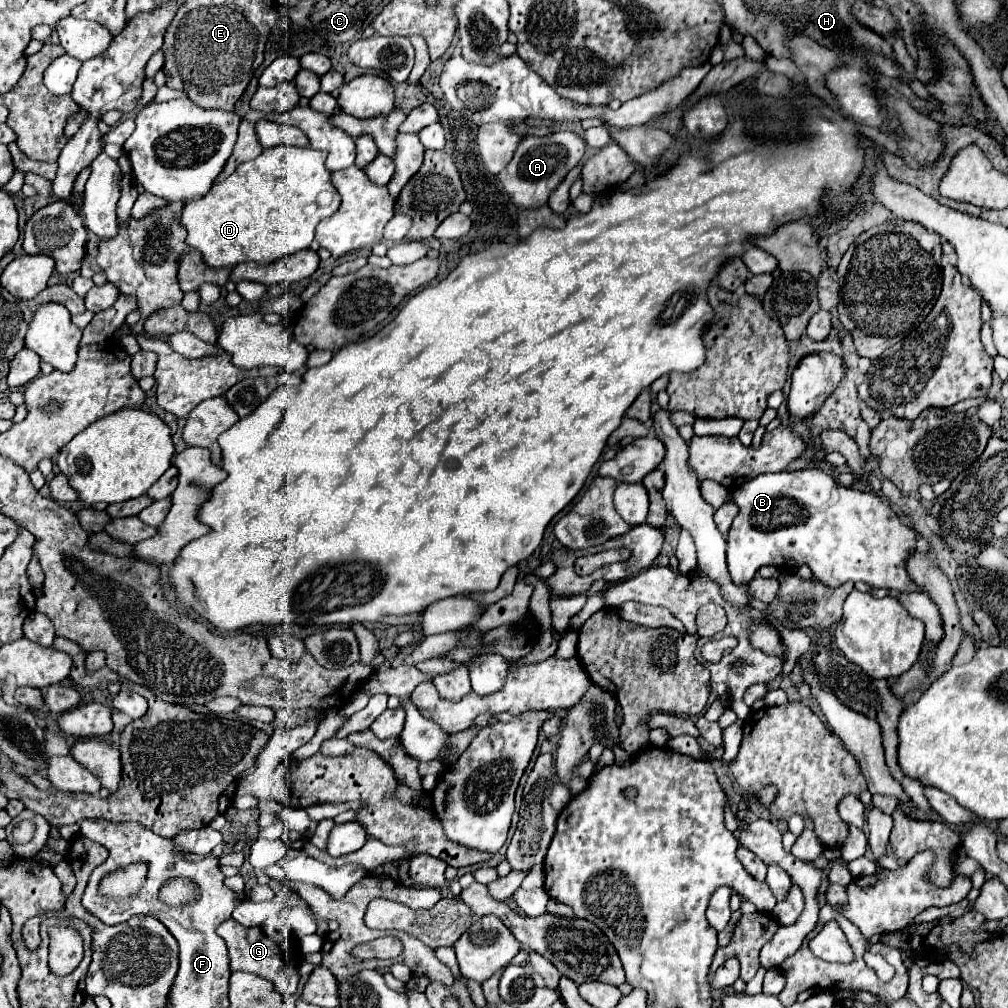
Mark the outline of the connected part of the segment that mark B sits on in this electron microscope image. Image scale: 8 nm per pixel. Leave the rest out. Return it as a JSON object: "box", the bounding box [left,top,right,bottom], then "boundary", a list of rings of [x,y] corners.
{"box":[727,468,919,592],"boundary":[[[811,468],[811,470],[799,470],[799,472],[761,474],[761,476],[753,478],[753,480],[749,480],[749,482],[741,484],[737,490],[733,490],[733,502],[737,504],[739,514],[737,514],[737,518],[733,520],[731,530],[749,530],[749,532],[751,532],[751,540],[755,540],[755,544],[751,544],[751,546],[727,546],[727,566],[729,566],[729,574],[731,574],[733,584],[737,584],[737,586],[749,584],[749,582],[753,580],[753,576],[757,574],[757,570],[759,570],[761,566],[765,566],[765,564],[767,564],[767,566],[776,567],[787,566],[787,564],[789,564],[789,568],[795,566],[795,564],[797,564],[797,566],[807,564],[807,566],[811,568],[813,576],[815,576],[821,584],[825,584],[825,586],[829,586],[829,588],[837,588],[837,586],[841,586],[841,584],[845,584],[845,582],[859,582],[859,580],[861,580],[861,582],[865,582],[865,584],[869,584],[869,586],[873,586],[873,588],[889,588],[889,590],[897,590],[897,592],[917,590],[917,586],[915,586],[915,584],[911,582],[911,578],[907,576],[905,560],[907,560],[909,552],[915,550],[915,544],[917,544],[919,536],[917,536],[909,526],[905,526],[905,524],[897,518],[897,514],[891,510],[891,506],[885,504],[885,502],[883,502],[877,494],[873,494],[873,492],[861,492],[861,490],[845,488],[845,486],[837,484],[829,474],[825,474],[825,472],[817,470],[817,468]]]}

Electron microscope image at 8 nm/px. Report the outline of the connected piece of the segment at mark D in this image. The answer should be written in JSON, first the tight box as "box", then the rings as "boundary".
{"box":[181,146,341,268],"boundary":[[[277,146],[263,150],[255,160],[239,164],[237,170],[221,184],[215,184],[205,198],[189,202],[183,208],[181,224],[187,228],[187,244],[197,248],[211,268],[237,266],[241,262],[269,264],[309,248],[317,222],[331,216],[341,204],[341,196],[331,182],[331,172],[325,168],[325,158],[327,154],[323,150],[309,146]]]}

